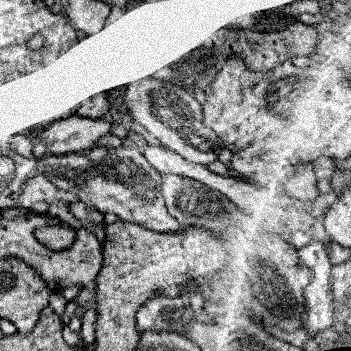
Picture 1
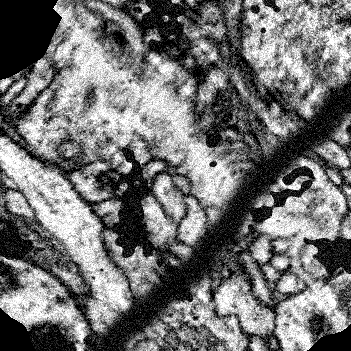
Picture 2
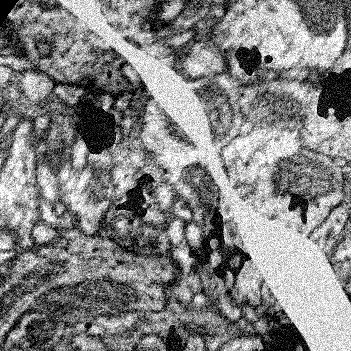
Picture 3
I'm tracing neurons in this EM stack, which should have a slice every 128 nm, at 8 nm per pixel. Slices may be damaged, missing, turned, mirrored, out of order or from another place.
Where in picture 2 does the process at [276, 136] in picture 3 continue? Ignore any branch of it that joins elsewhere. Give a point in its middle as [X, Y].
[87, 99]

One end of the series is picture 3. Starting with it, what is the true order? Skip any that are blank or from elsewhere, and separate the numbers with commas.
3, 1, 2

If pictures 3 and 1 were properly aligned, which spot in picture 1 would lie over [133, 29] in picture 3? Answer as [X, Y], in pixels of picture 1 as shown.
[30, 20]

